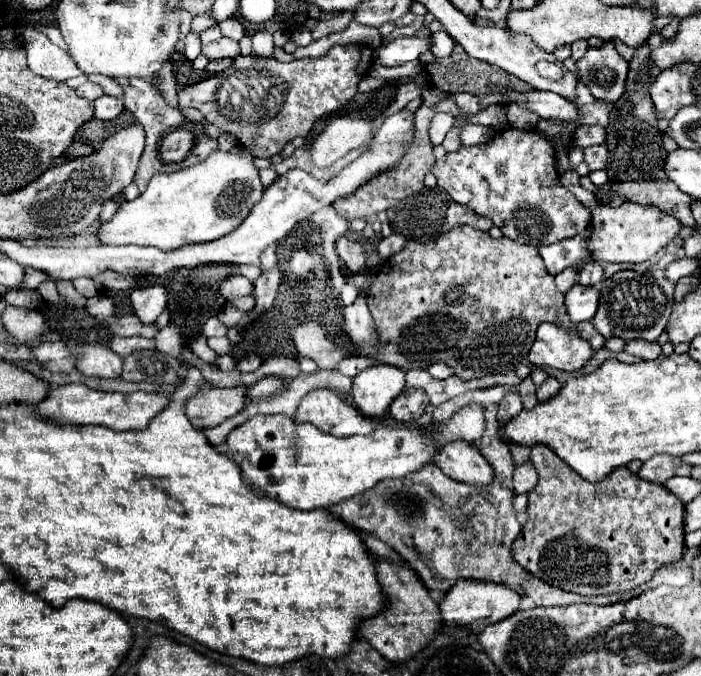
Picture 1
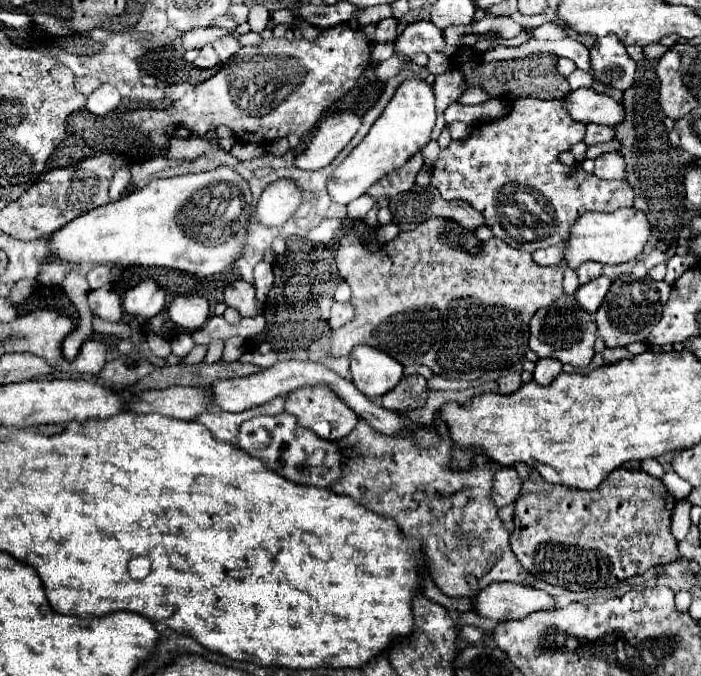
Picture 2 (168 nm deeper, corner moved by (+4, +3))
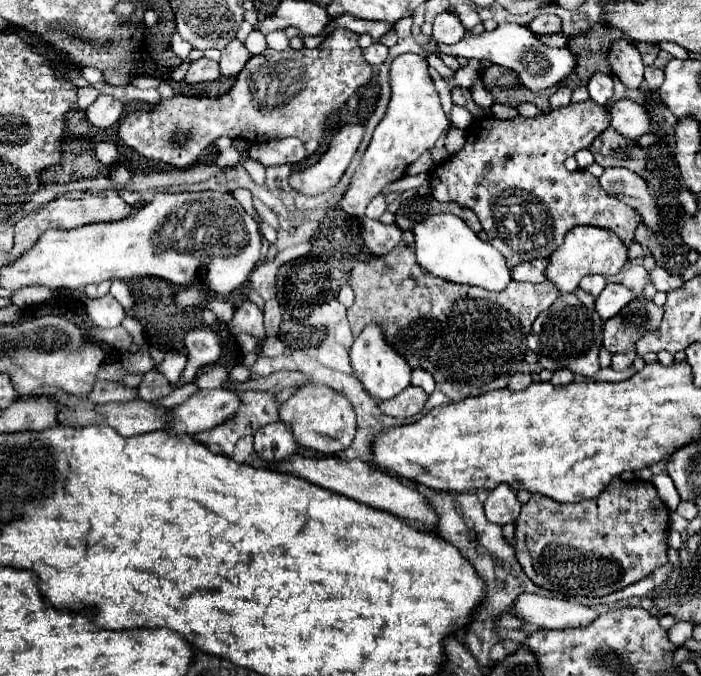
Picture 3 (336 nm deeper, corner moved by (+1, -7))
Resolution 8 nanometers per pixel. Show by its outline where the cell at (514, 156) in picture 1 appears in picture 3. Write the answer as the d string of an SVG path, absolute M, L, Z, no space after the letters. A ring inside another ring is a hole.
M591 98L579 104L571 102L565 108L535 118L519 116L513 120L477 120L477 124L472 125L471 130L467 130L467 142L463 150L449 156L443 164L437 164L431 170L433 198L439 202L457 202L465 208L471 208L477 214L483 230L487 232L489 244L505 256L509 268L523 260L549 258L551 252L563 242L565 234L579 224L607 228L615 232L625 246L631 246L635 242L633 234L639 226L639 216L633 214L633 208L617 198L607 196L599 180L589 172L569 172L563 164L565 158L573 156L577 150L589 148L595 136L609 128L609 122L611 118L607 110Z

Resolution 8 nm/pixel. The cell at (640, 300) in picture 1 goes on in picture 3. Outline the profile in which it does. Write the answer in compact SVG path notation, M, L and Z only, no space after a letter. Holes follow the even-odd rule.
M637 298L619 316L605 320L603 346L611 352L611 368L625 370L635 360L635 342L649 330L657 330L663 310L651 300Z

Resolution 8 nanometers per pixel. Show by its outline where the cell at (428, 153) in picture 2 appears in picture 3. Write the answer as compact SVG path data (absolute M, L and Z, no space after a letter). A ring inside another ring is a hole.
M425 152L419 160L415 160L413 164L409 164L409 168L405 170L407 174L419 174L419 172L429 172L433 168L433 162L431 162L431 154Z

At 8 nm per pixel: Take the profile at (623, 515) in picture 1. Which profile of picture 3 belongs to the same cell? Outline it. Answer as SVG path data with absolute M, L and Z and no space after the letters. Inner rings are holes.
M613 478L597 498L577 504L561 504L543 494L533 494L531 500L521 508L515 528L517 532L525 534L525 542L531 552L535 570L533 582L559 596L605 596L649 576L655 568L667 562L669 512L659 500L655 486L639 478L631 482Z

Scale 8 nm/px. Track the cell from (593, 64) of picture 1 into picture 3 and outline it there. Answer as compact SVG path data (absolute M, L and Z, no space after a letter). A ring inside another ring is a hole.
M617 40L611 48L609 58L613 74L629 88L639 88L643 82L643 60L639 50L633 44L627 44L625 40Z

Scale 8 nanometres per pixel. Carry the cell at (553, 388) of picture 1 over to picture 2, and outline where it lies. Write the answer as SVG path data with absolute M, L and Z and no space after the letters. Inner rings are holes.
M538 360L534 368L534 382L538 386L548 386L562 372L562 364L558 360Z

